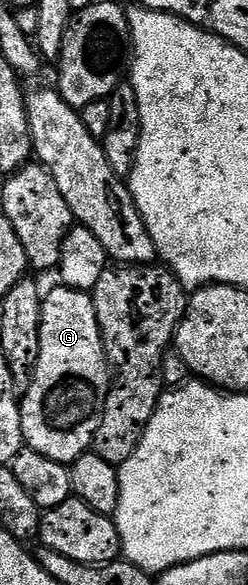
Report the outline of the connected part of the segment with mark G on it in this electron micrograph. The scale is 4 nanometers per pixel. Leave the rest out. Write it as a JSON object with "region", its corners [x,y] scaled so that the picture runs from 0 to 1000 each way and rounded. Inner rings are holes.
{"region":[[[250,487],[185,499],[173,504],[157,568],[165,603],[125,639],[125,656],[89,670],[77,691],[93,754],[121,769],[198,781],[198,788],[282,795],[379,766],[391,733],[407,733],[415,725],[423,685],[448,670],[448,631],[431,624],[431,605],[363,503]]]}

